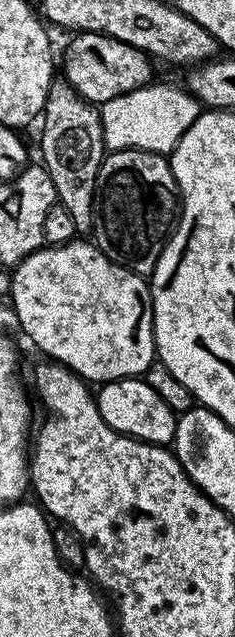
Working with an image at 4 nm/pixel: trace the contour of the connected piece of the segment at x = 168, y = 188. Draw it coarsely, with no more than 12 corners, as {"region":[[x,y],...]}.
{"region":[[164,154],[104,156],[91,227],[150,278],[181,212]]}

